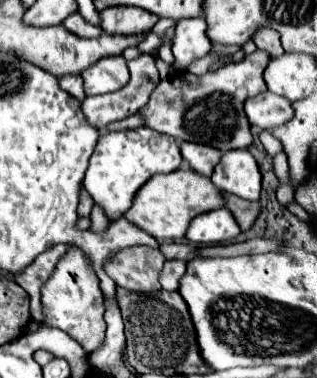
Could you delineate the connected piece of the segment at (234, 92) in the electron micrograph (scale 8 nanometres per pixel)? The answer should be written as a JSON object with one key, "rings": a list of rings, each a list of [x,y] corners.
{"rings":[[[255,51],[251,55],[245,55],[239,63],[229,63],[217,71],[209,71],[203,77],[183,73],[181,79],[175,77],[175,81],[161,81],[151,93],[149,103],[141,109],[145,125],[159,133],[175,137],[179,143],[203,143],[219,151],[249,147],[253,139],[243,103],[247,97],[267,89],[263,81],[263,71],[267,63],[269,55],[263,51]]]}

